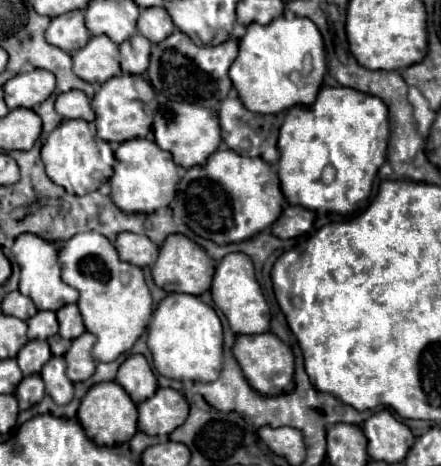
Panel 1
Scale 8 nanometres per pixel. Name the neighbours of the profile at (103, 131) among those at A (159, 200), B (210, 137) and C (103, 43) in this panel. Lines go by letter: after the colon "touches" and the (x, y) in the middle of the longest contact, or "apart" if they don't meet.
A: touches (134, 138)
B: touches (152, 126)
C: touches (108, 79)

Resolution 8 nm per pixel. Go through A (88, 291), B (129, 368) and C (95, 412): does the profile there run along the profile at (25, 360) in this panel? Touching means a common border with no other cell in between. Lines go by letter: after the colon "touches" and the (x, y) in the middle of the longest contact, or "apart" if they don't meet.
A: apart
B: apart
C: apart

